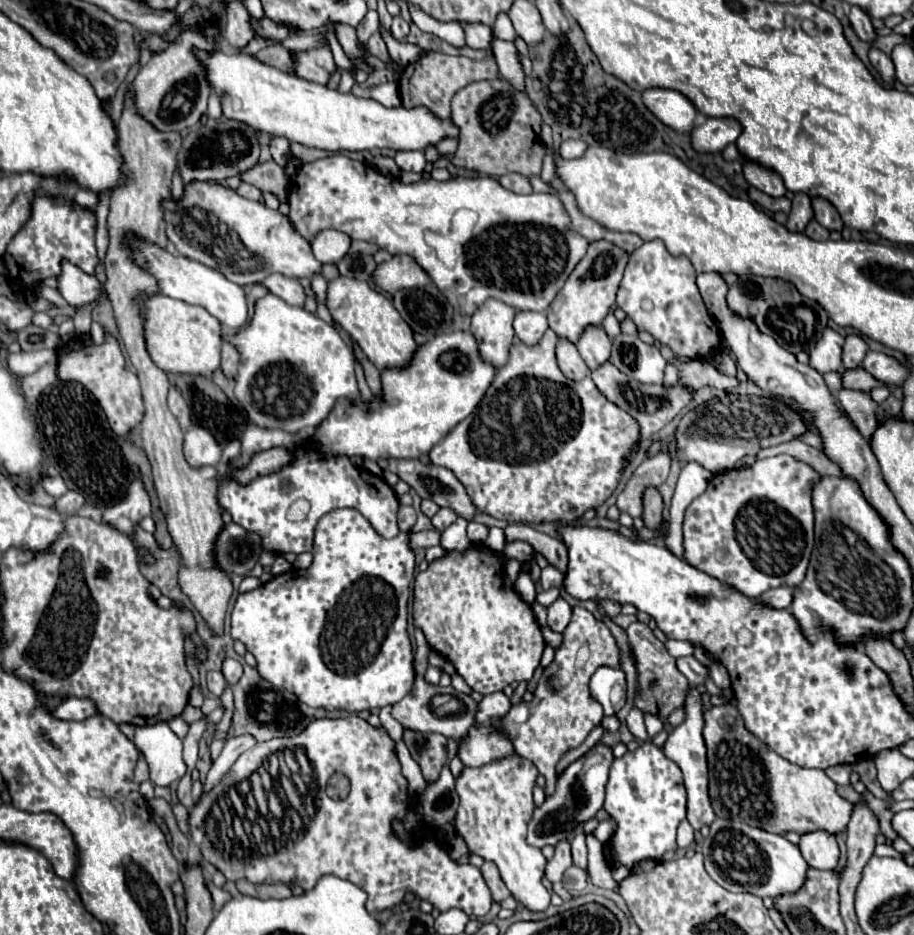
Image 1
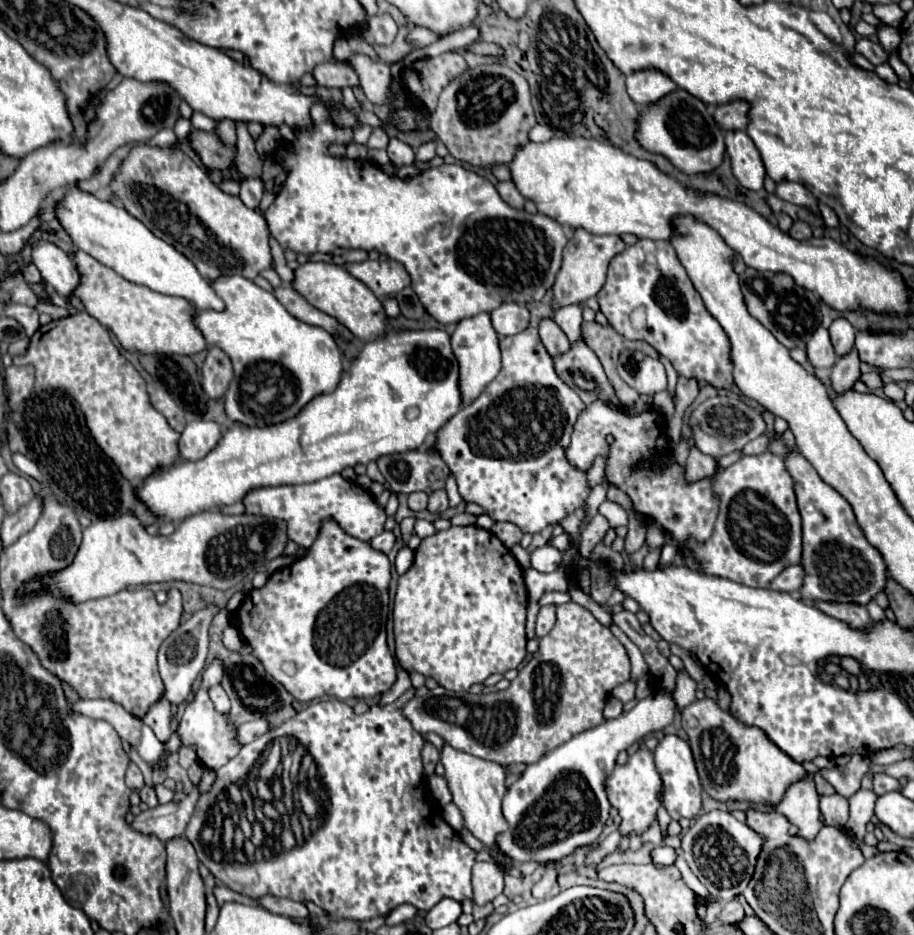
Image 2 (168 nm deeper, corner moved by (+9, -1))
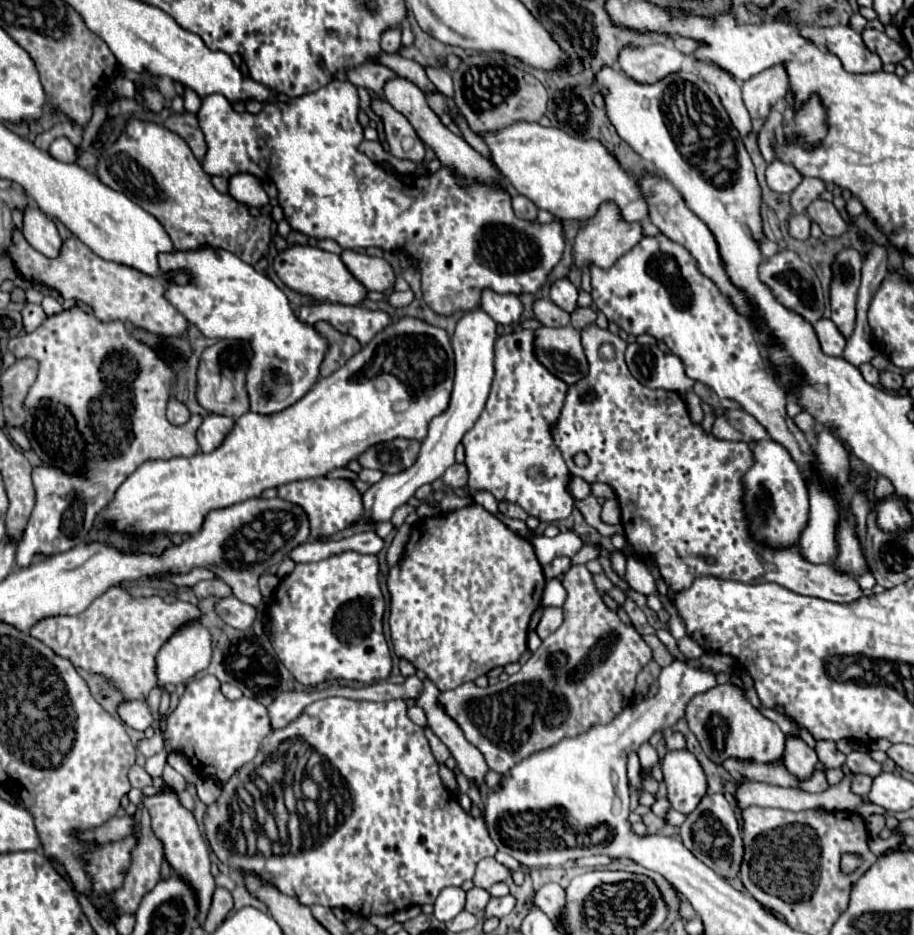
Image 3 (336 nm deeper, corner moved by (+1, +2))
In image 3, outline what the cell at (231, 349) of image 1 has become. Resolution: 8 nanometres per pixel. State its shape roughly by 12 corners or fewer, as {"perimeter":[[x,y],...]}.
{"perimeter":[[248,341],[202,353],[198,403],[238,419],[250,409]]}

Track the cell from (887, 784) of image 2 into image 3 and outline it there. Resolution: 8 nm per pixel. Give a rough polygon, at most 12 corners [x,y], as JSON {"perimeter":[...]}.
{"perimeter":[[852,751],[846,765],[852,773],[878,777],[882,765],[868,753]]}

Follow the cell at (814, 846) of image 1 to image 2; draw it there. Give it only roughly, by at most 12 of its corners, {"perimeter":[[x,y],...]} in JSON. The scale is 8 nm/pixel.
{"perimeter":[[814,774],[792,782],[776,810],[808,840],[822,828]]}

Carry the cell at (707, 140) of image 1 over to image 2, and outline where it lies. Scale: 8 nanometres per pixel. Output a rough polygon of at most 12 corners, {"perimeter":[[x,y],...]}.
{"perimeter":[[732,100],[714,110],[724,130],[746,130],[750,104]]}

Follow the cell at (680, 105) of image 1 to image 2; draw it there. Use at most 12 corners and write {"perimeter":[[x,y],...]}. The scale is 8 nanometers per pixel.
{"perimeter":[[656,68],[626,76],[628,96],[638,106],[676,88]]}

